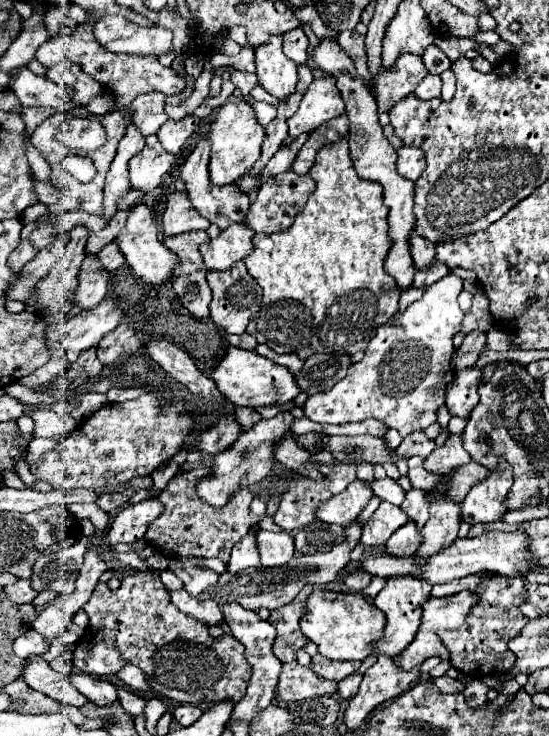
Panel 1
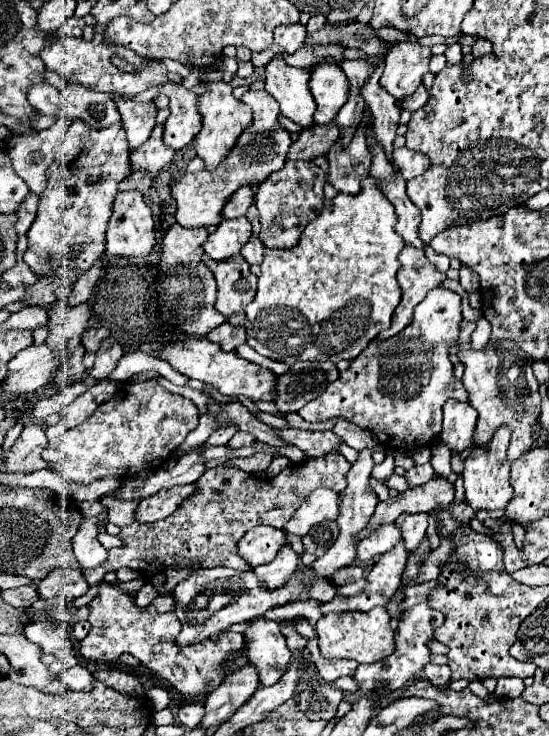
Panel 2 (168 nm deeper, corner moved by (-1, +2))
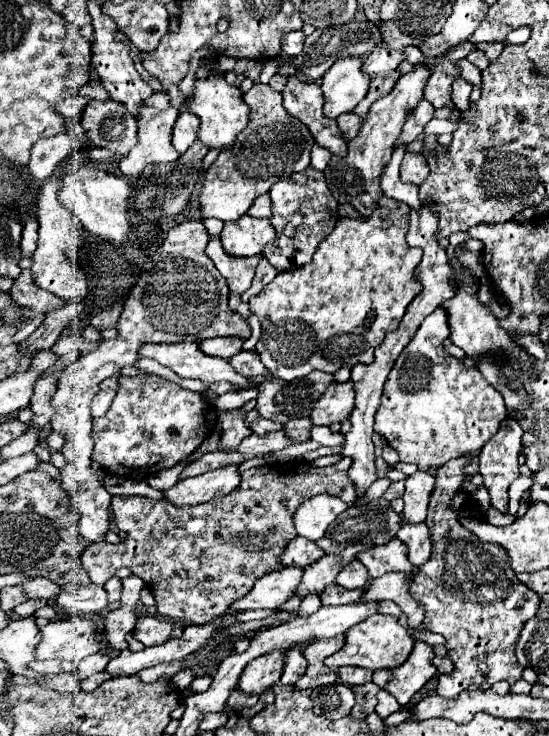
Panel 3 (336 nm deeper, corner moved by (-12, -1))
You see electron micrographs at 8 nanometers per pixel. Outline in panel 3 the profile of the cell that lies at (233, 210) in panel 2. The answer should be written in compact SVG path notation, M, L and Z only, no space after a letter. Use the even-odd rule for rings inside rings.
M268 194L258 196L254 200L254 204L252 204L252 208L248 210L248 214L254 216L254 218L270 218L272 216L272 200L270 200L270 196Z

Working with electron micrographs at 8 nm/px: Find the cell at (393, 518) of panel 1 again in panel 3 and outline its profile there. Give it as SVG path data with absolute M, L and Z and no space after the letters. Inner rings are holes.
M394 538L384 546L376 546L370 550L364 550L356 556L356 560L360 560L370 578L380 578L386 572L402 572L406 574L406 580L410 580L412 576L412 564L408 564L408 558L404 556L404 548L400 548L400 540Z

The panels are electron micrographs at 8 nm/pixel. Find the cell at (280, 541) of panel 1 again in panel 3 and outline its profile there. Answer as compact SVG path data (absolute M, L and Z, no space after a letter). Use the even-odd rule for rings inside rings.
M282 568L280 572L270 572L256 580L252 590L236 600L230 608L232 610L250 610L250 608L266 608L276 610L280 608L292 594L296 592L296 586L302 580L300 568Z

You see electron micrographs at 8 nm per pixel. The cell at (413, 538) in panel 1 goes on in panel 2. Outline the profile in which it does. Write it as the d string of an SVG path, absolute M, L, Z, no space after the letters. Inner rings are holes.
M401 539L393 549L389 549L387 553L381 555L379 563L373 565L373 569L367 577L367 585L361 595L355 595L355 597L341 597L339 595L329 603L323 603L321 613L369 611L377 605L385 605L385 601L389 601L393 591L397 591L401 585L401 569L405 567L407 553L409 551L405 549L405 543Z

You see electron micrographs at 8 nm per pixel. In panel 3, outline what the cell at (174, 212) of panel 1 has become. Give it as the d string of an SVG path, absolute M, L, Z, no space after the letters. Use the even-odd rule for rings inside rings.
M254 84L242 98L250 106L250 122L236 136L234 146L222 150L216 162L206 170L206 182L200 192L202 218L236 220L244 216L252 202L266 194L274 182L302 172L310 164L314 138L300 120L284 110L280 92L270 90L270 86Z

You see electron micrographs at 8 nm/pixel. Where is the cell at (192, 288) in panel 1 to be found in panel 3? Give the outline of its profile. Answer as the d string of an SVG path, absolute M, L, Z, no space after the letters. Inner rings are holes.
M182 222L170 228L158 250L142 264L136 286L132 288L124 310L116 322L118 336L104 340L94 356L84 356L66 368L64 376L58 378L56 394L52 396L54 416L50 420L52 430L62 434L68 464L62 470L62 488L70 494L74 508L80 514L80 530L88 542L102 542L104 532L110 528L110 500L98 474L92 470L92 420L90 420L90 400L96 394L96 386L120 372L120 366L132 366L138 358L140 344L174 344L174 342L202 342L216 336L236 336L242 340L250 338L250 326L246 320L232 312L228 306L228 284L214 268L212 260L206 256L204 248L210 236L202 222Z

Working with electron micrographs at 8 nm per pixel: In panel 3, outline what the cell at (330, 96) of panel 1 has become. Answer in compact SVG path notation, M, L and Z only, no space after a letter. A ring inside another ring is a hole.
M360 58L336 60L332 68L322 78L324 94L324 116L338 118L344 112L350 112L368 92L368 76L360 70Z

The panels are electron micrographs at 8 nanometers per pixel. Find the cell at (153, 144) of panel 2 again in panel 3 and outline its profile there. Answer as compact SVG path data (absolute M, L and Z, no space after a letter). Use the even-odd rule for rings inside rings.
M146 108L138 114L138 144L118 164L118 170L124 178L136 180L142 176L148 164L172 162L180 156L170 144L172 126L176 118L176 108Z

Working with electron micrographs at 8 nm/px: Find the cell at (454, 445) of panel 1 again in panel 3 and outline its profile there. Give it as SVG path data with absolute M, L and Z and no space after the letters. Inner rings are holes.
M416 472L416 474L406 478L406 494L404 494L402 516L410 524L424 522L432 484L434 484L434 480L432 480L432 474L428 474L428 472Z

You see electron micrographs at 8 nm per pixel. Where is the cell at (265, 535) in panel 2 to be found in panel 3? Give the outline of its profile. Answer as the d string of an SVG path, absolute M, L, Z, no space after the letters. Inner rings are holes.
M298 536L292 542L288 542L288 548L284 550L284 556L282 556L282 564L306 568L306 566L314 564L316 560L320 560L322 556L324 556L324 550L318 544L308 542Z

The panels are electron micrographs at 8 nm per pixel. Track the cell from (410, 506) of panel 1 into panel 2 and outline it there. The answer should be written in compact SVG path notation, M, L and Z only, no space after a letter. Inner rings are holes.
M403 513L401 517L397 517L397 527L403 533L403 541L407 551L415 549L419 545L419 541L425 537L425 529L427 529L427 513Z

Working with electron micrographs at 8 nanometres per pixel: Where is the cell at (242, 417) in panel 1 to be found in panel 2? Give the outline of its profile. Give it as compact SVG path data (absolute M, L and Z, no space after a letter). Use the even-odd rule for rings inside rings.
M237 431L231 441L229 441L229 447L245 447L245 445L255 445L257 439L251 435L251 433L245 433L245 431Z

